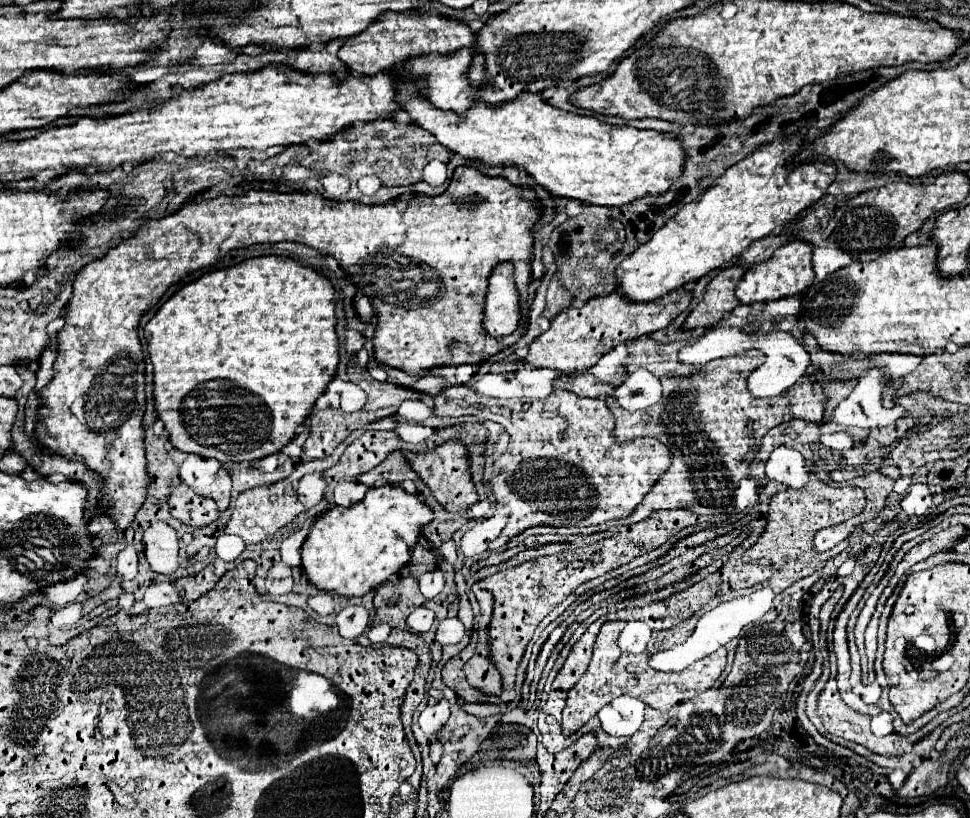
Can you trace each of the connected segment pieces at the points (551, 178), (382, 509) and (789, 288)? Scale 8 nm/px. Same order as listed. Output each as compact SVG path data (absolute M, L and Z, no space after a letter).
M413 81L399 84L397 100L405 106L409 116L415 118L415 122L421 128L429 130L439 140L439 144L443 144L451 152L463 158L477 158L491 166L525 168L535 178L535 182L551 194L561 198L575 198L585 204L623 206L649 194L665 194L671 188L671 184L681 176L687 158L677 136L655 130L637 130L631 126L611 126L599 122L593 116L569 114L565 110L553 108L539 94L523 92L523 96L517 96L515 100L505 102L501 106L487 106L479 102L461 116L455 112L433 108L425 100L425 96L421 96L417 84Z
M381 486L381 488L369 488L365 498L349 508L335 506L333 510L319 516L315 526L309 530L307 540L303 544L303 570L311 584L315 584L319 590L333 592L339 596L363 596L369 590L377 588L379 584L387 582L389 576L397 574L407 562L411 560L411 552L417 544L417 538L425 524L433 520L431 508L419 500L415 494L407 494L401 486Z
M797 238L789 240L785 246L777 248L769 260L759 262L745 272L745 276L741 278L741 282L735 290L737 298L743 304L755 304L755 302L771 302L771 300L799 294L801 290L811 286L811 282L815 278L811 256L813 256L813 246L809 242L803 242Z

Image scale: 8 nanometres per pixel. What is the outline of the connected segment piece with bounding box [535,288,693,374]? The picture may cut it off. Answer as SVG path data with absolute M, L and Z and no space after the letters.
M679 288L669 292L667 296L661 296L661 300L651 300L649 304L637 304L625 298L619 290L593 298L585 302L583 306L571 306L557 314L551 320L551 328L543 332L535 344L545 346L545 360L551 360L551 370L557 370L561 374L573 374L573 372L585 372L601 356L611 352L617 344L625 344L629 340L635 340L639 336L647 336L655 330L661 330L669 326L693 300L693 296Z

